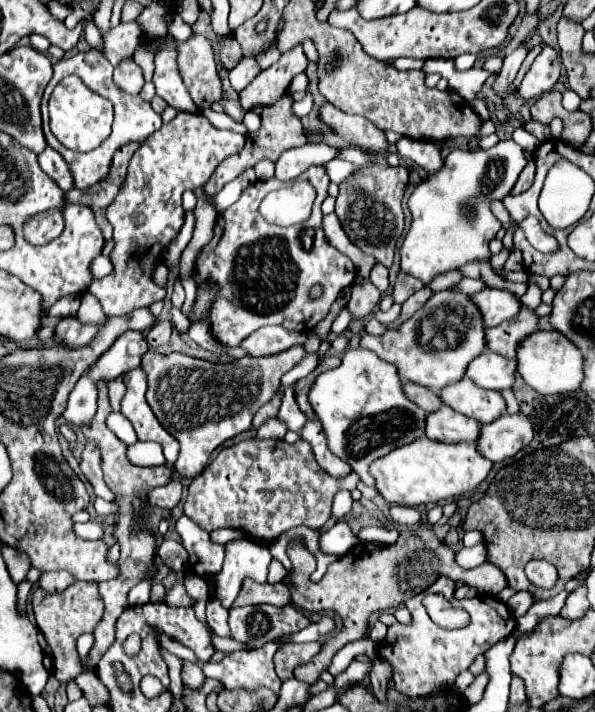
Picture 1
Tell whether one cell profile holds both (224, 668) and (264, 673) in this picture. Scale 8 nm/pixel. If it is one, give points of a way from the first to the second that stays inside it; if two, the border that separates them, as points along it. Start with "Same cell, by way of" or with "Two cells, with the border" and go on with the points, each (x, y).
Same cell, by way of (244, 670)

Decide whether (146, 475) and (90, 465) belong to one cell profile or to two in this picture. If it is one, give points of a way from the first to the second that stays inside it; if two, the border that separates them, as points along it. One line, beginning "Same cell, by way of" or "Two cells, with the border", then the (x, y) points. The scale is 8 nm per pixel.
Two cells, with the border (88, 443), (95, 443), (99, 447), (104, 480), (118, 497), (118, 500)

